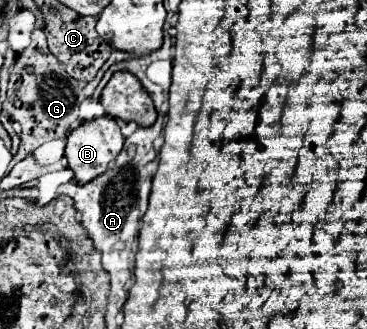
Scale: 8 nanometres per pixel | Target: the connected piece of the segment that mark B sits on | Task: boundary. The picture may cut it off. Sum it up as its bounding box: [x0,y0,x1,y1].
[65,117,123,185]

